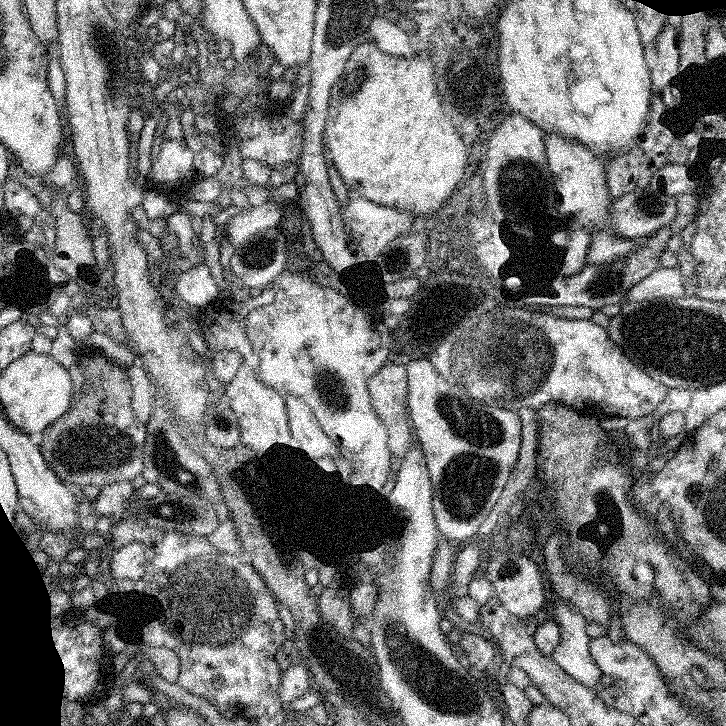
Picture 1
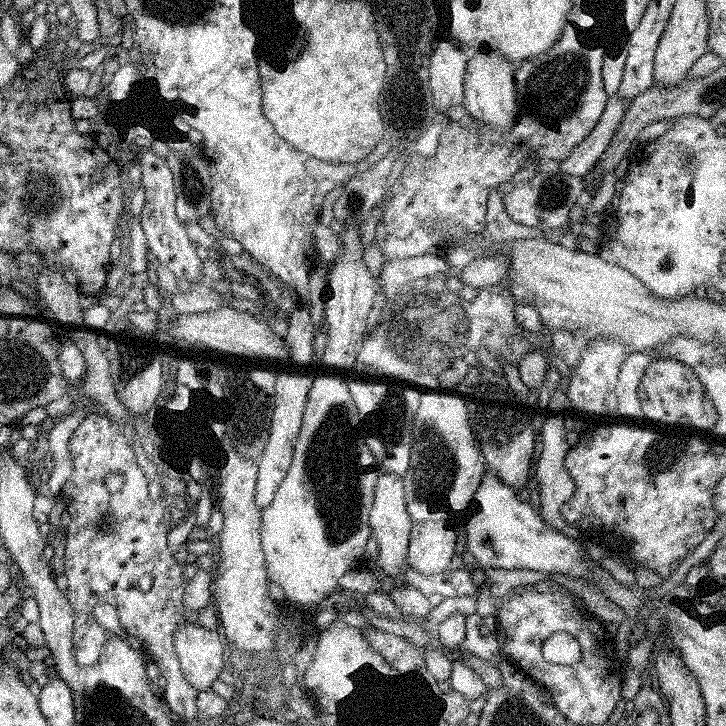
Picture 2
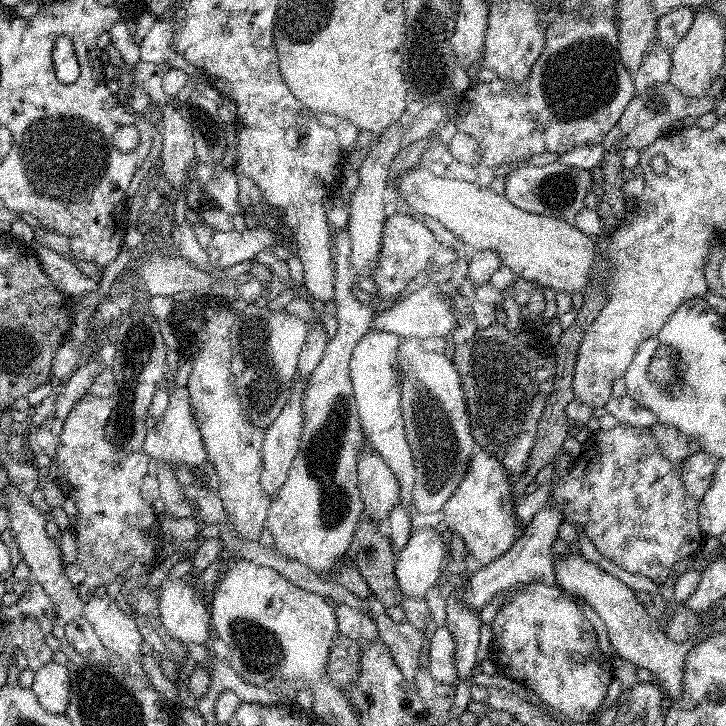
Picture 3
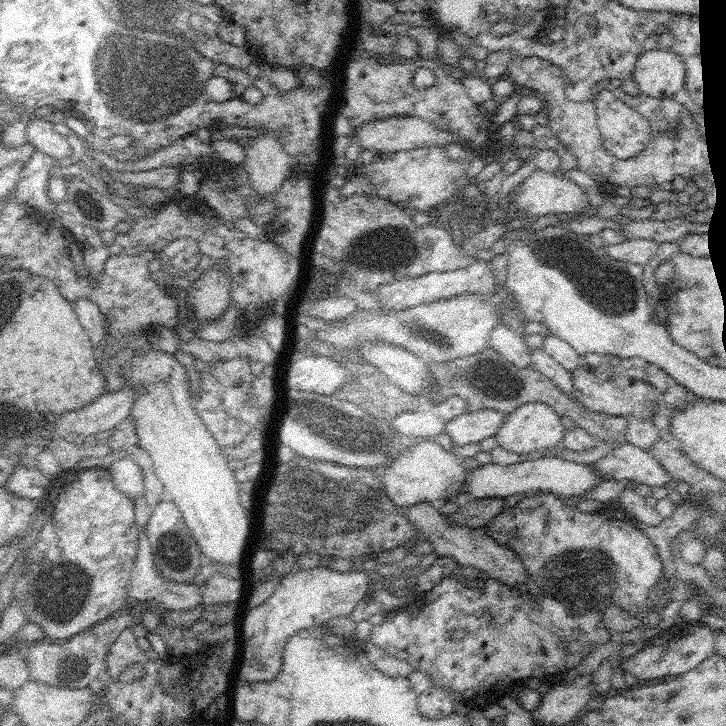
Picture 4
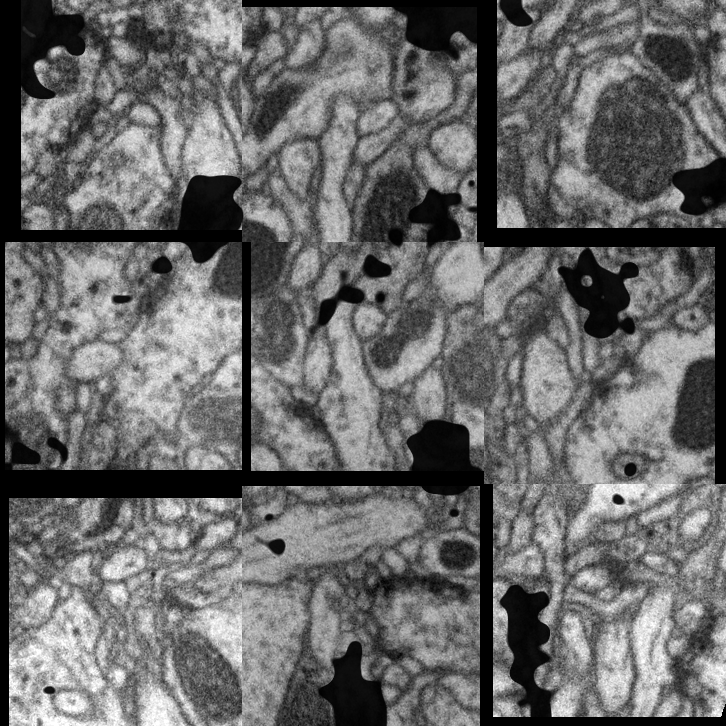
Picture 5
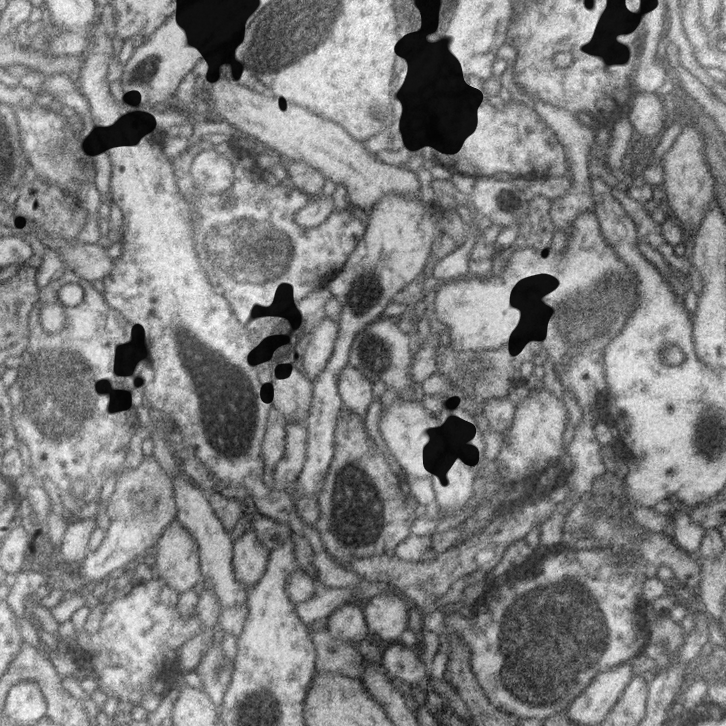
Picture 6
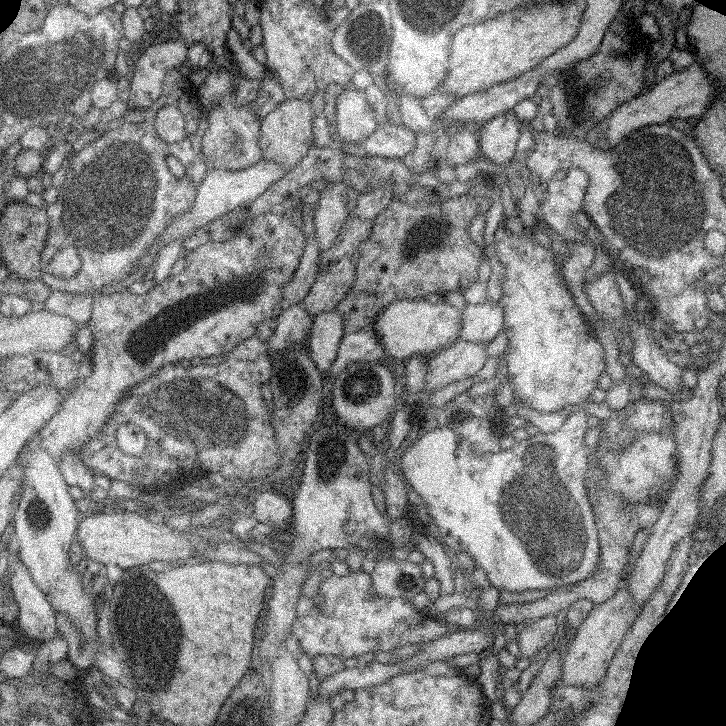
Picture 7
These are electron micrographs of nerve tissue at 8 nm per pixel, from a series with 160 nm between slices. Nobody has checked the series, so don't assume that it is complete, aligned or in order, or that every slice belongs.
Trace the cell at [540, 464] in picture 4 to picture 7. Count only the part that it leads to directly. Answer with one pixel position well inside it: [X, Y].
[481, 323]

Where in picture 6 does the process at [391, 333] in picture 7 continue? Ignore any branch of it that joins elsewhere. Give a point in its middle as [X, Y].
[408, 428]

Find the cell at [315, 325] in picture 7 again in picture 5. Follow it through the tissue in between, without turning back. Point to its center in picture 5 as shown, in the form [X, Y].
[318, 361]

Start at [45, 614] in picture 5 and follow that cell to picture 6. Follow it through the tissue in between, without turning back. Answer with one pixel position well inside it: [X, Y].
[70, 3]

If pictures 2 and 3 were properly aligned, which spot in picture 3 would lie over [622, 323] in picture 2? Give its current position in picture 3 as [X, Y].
[638, 304]

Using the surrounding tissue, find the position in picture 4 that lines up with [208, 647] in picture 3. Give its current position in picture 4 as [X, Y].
[607, 226]

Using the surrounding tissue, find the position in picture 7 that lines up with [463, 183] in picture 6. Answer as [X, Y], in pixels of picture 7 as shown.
[368, 569]

